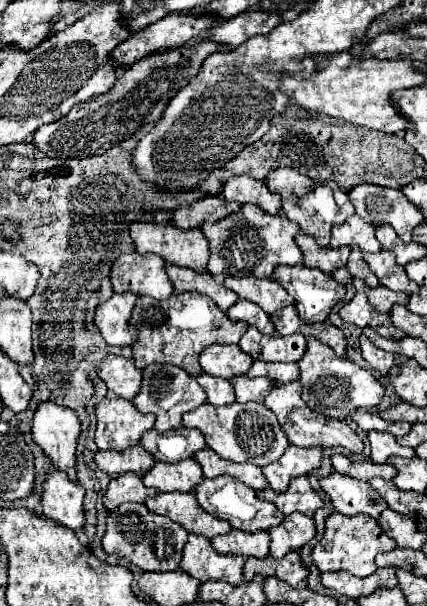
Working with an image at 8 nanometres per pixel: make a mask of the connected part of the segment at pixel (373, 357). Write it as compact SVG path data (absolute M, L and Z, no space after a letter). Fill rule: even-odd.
M365 335L359 337L359 345L361 345L363 359L365 359L379 375L387 375L391 367L401 365L401 355L387 353L387 351L375 347L375 345L369 341L369 337L365 337Z

